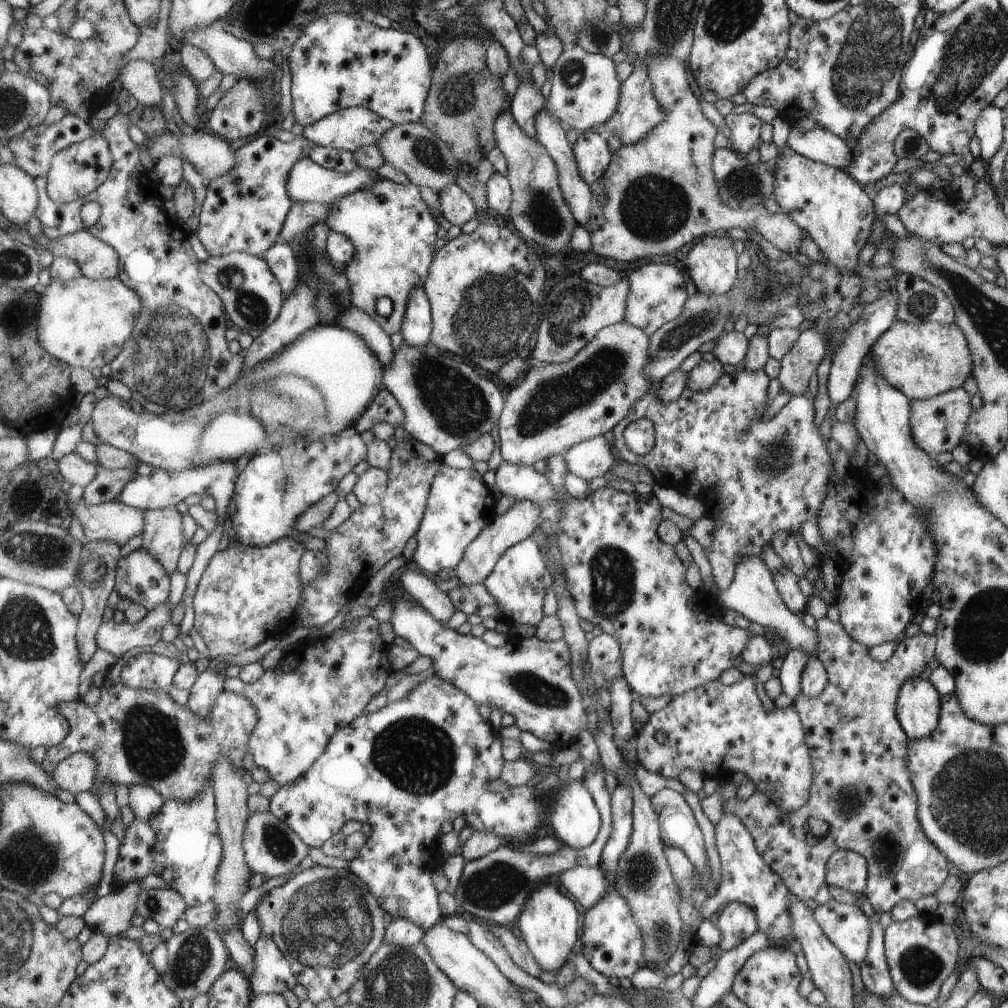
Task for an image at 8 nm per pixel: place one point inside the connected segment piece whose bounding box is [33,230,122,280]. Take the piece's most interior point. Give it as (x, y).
(98, 260)

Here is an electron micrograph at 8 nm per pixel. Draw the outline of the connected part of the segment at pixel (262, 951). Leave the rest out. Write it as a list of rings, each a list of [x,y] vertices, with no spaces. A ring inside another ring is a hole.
[[[259,937],[254,945],[250,987],[256,995],[259,993],[278,993],[292,990],[296,985],[289,964],[275,946],[275,942]]]

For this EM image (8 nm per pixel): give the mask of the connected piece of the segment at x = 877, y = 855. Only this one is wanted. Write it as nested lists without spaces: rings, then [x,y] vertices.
[[[825,616],[816,621],[816,625],[816,635],[818,636],[817,657],[826,670],[826,683],[821,689],[821,692],[814,697],[810,697],[799,691],[794,696],[791,704],[794,706],[794,709],[798,711],[798,717],[802,719],[802,727],[805,731],[805,743],[809,747],[810,759],[814,767],[814,778],[810,786],[810,796],[807,797],[805,804],[800,806],[797,810],[781,815],[778,811],[778,806],[770,798],[770,795],[764,795],[755,790],[745,801],[739,800],[736,795],[729,798],[729,800],[725,800],[721,806],[722,814],[735,814],[742,820],[753,836],[754,845],[757,847],[759,854],[761,854],[762,858],[770,865],[771,870],[775,871],[775,874],[779,875],[779,878],[782,878],[782,882],[786,885],[789,894],[795,895],[798,899],[802,899],[803,901],[813,899],[817,890],[825,884],[825,866],[831,853],[834,853],[837,849],[849,849],[860,854],[868,864],[868,873],[862,894],[867,898],[874,912],[879,915],[881,912],[887,912],[893,909],[899,901],[915,901],[917,898],[927,896],[928,894],[934,895],[939,886],[941,886],[941,883],[947,878],[947,874],[949,874],[949,872],[947,872],[948,860],[946,859],[946,855],[926,837],[926,834],[923,834],[921,824],[916,817],[917,799],[915,798],[913,783],[909,778],[909,771],[906,767],[905,758],[909,740],[907,740],[906,734],[899,724],[897,717],[897,698],[899,689],[902,688],[902,684],[906,680],[918,677],[919,673],[925,668],[925,665],[927,665],[927,662],[934,657],[934,646],[937,644],[937,639],[933,633],[918,633],[911,637],[903,637],[898,640],[893,654],[891,654],[887,660],[877,662],[870,655],[869,649],[861,643],[855,642],[854,639],[846,633],[846,630],[840,623],[834,624]]]

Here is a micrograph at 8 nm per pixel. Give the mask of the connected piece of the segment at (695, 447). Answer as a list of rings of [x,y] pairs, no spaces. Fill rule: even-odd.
[[[744,369],[741,370],[741,372],[734,371],[730,374],[723,373],[722,377],[718,379],[718,382],[715,382],[715,385],[711,386],[710,390],[699,390],[699,392],[695,392],[695,390],[689,390],[689,388],[685,386],[685,388],[683,388],[683,393],[679,394],[679,398],[673,400],[673,402],[669,402],[669,404],[667,404],[667,402],[661,402],[654,393],[649,392],[639,398],[639,400],[635,402],[634,408],[630,409],[626,417],[624,417],[622,421],[619,421],[618,425],[615,425],[614,429],[609,432],[610,445],[613,449],[615,448],[618,451],[621,458],[620,460],[628,464],[637,464],[647,468],[651,475],[655,475],[656,484],[671,487],[677,492],[683,492],[689,487],[689,484],[695,480],[700,484],[698,499],[703,505],[704,512],[702,516],[711,519],[713,522],[713,540],[710,546],[709,544],[706,546],[708,548],[703,549],[703,553],[711,566],[711,575],[719,591],[727,589],[727,586],[730,586],[731,582],[734,580],[735,566],[738,565],[739,561],[749,557],[761,559],[761,548],[766,544],[770,545],[773,532],[776,530],[785,530],[787,535],[793,537],[795,533],[800,533],[798,526],[802,522],[805,522],[805,520],[811,521],[817,516],[817,512],[821,510],[823,500],[825,500],[825,496],[827,496],[827,494],[825,494],[825,484],[827,484],[827,478],[831,478],[831,456],[829,456],[829,452],[825,450],[825,446],[823,446],[823,442],[821,442],[821,438],[819,438],[815,426],[811,424],[811,422],[813,422],[813,416],[815,416],[813,404],[811,404],[807,398],[803,397],[803,395],[792,395],[789,401],[781,407],[772,418],[764,418],[763,415],[767,410],[767,406],[769,406],[769,404],[765,403],[769,380],[766,371],[763,369],[756,370],[755,372]],[[639,418],[649,420],[654,427],[653,446],[643,455],[635,455],[633,452],[629,452],[625,446],[625,442],[623,442],[622,436],[625,426],[627,426],[629,422],[638,420]]]

